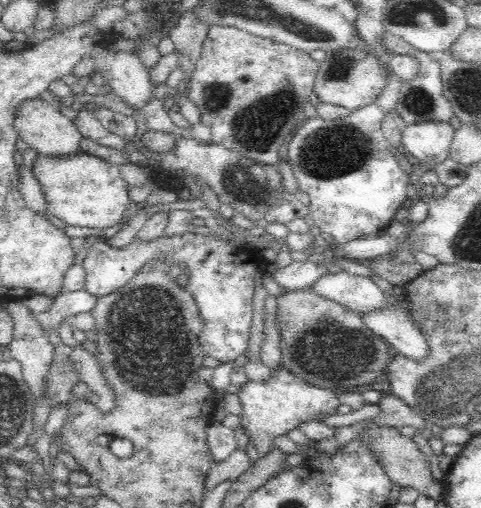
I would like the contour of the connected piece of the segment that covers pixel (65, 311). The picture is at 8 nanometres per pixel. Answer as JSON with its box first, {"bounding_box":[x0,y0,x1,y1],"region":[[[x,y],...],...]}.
{"bounding_box":[36,289,98,333],"region":[[[85,289],[78,292],[62,292],[56,296],[56,302],[52,304],[52,308],[44,314],[36,315],[36,319],[42,325],[42,329],[49,333],[71,315],[80,316],[80,312],[91,312],[96,308],[96,304],[98,304],[98,297]]]}

